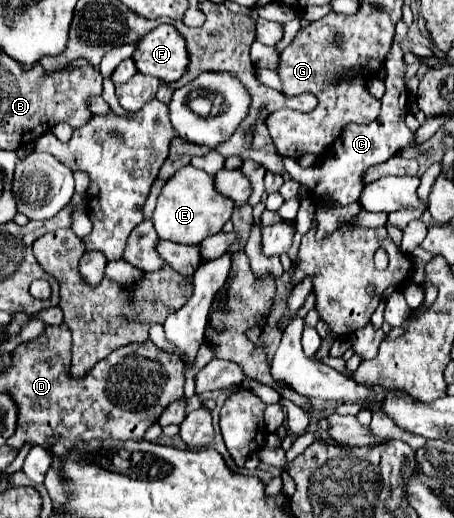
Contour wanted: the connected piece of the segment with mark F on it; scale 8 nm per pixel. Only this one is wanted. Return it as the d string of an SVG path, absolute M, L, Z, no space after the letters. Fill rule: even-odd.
M161 24L137 42L133 60L141 74L177 82L189 66L187 42L173 24Z

